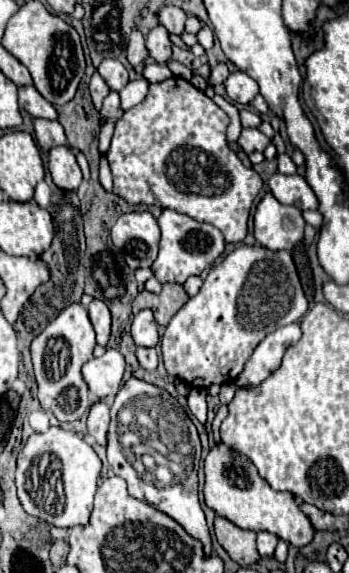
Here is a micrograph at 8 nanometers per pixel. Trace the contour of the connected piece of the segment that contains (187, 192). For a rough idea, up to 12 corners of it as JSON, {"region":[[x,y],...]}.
{"region":[[183,78],[115,124],[113,192],[243,242],[263,182]]}

